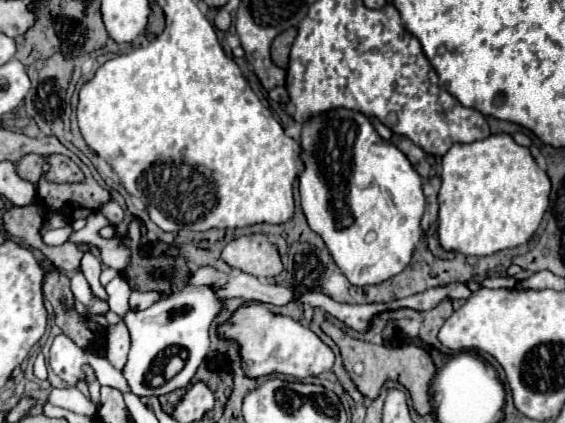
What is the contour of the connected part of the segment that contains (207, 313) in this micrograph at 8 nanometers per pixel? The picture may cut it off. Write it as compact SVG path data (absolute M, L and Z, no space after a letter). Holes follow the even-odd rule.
M187 286L179 292L173 292L163 302L157 302L145 310L129 310L123 320L131 334L131 350L127 356L127 364L123 368L123 376L129 384L131 394L135 394L139 398L149 398L149 396L161 396L161 394L169 394L177 388L189 386L197 368L205 361L205 358L207 359L210 349L209 326L213 324L213 320L221 312L221 308L223 308L221 298L217 298L211 288ZM169 346L179 346L179 348L187 350L189 356L185 360L185 368L173 380L165 382L161 388L145 386L145 374L147 374L151 362L155 360L155 356L159 352L163 352Z

